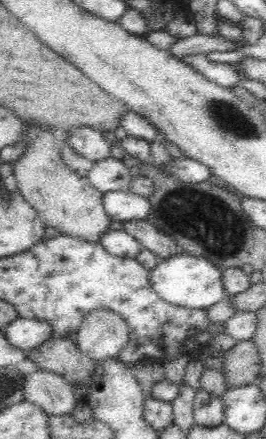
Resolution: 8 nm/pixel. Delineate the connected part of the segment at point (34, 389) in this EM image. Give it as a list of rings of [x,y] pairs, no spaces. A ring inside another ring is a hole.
[[[46,370],[24,375],[24,401],[37,405],[49,416],[71,414],[80,403],[62,376]]]

